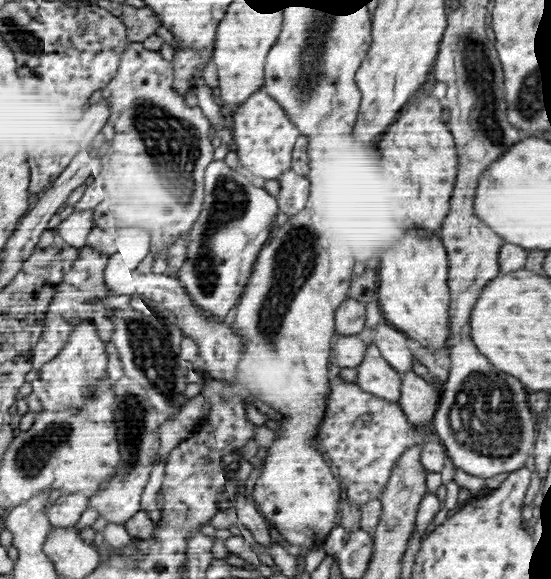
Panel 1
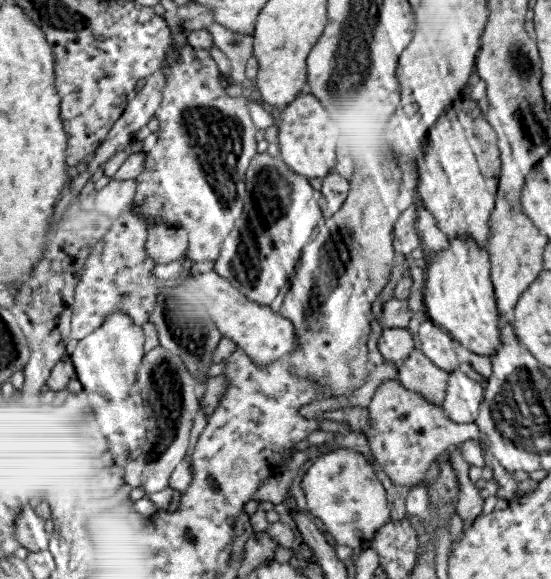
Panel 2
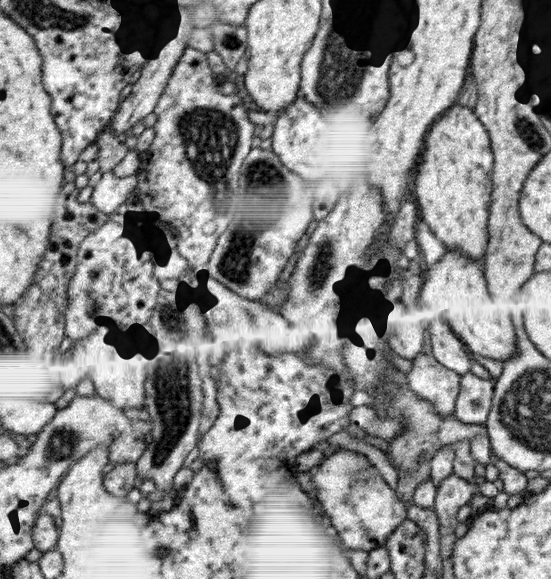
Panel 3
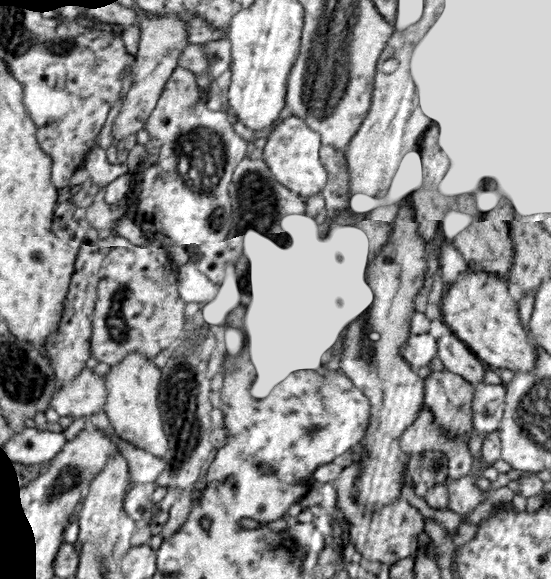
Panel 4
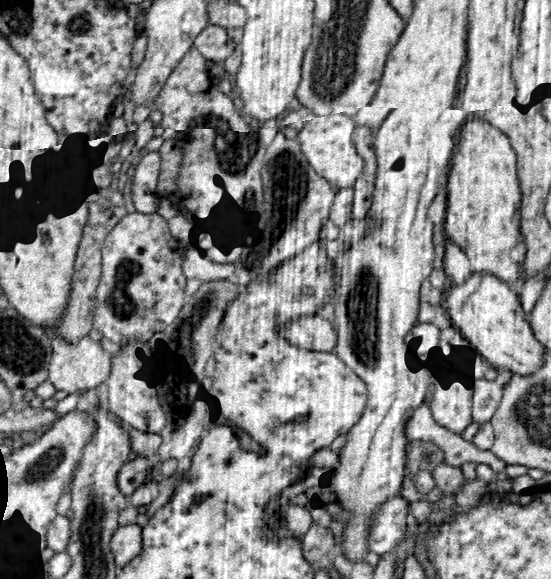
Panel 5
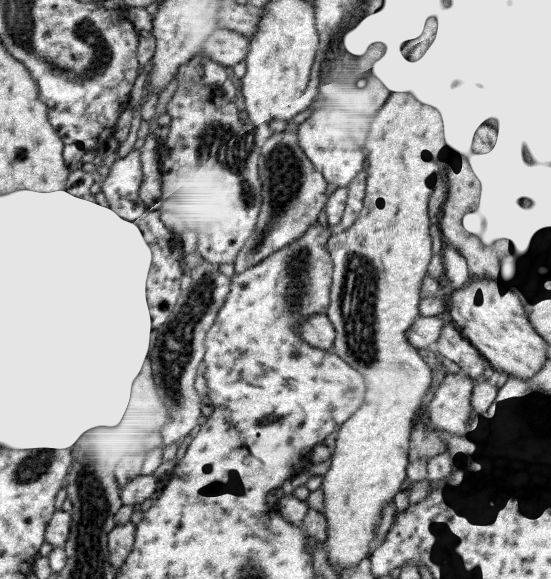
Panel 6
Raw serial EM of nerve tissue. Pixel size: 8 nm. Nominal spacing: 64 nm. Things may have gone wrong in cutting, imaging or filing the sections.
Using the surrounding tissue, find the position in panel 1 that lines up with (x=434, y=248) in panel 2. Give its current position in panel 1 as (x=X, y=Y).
(x=392, y=252)

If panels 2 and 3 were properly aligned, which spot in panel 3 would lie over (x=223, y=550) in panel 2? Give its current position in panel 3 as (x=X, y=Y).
(x=231, y=550)

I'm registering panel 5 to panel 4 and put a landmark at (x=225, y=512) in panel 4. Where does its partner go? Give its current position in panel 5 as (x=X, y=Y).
(x=216, y=492)

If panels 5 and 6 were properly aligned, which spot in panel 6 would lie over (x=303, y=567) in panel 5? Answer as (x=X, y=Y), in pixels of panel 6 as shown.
(x=298, y=563)

